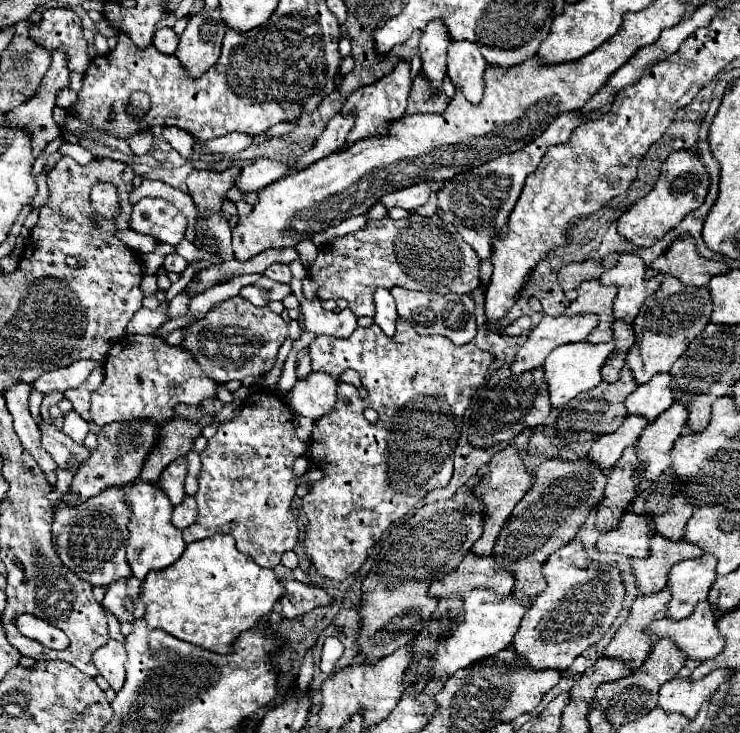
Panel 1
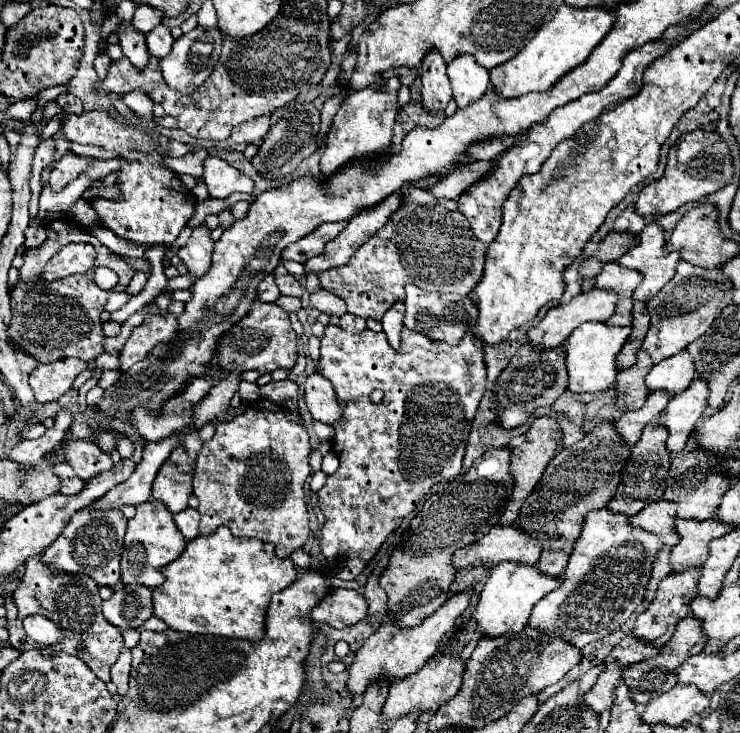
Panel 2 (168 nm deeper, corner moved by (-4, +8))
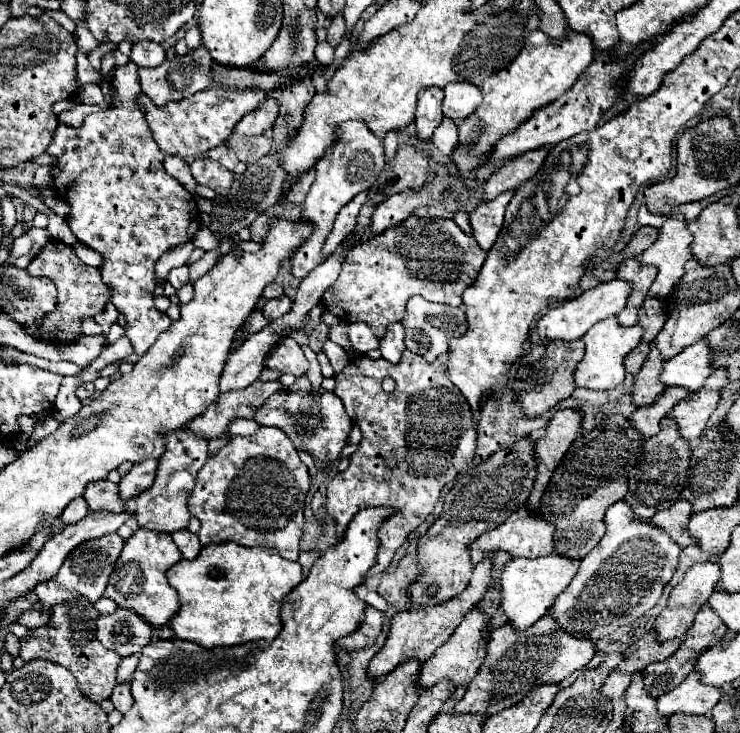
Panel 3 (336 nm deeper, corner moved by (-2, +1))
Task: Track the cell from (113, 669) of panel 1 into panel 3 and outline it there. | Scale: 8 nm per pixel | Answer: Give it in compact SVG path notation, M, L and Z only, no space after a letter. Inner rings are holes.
M127 682L115 686L115 690L113 690L113 694L111 694L111 702L113 702L113 706L115 706L119 712L123 712L123 714L131 708L133 696L131 696L131 690L129 690L129 684L127 684Z

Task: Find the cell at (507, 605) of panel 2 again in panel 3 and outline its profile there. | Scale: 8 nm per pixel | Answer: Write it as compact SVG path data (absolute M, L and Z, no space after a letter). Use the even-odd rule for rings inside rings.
M551 554L547 558L513 558L501 574L501 610L507 616L507 622L513 630L527 630L533 622L537 622L549 610L549 604L561 594L577 572L577 562L567 560L559 554Z

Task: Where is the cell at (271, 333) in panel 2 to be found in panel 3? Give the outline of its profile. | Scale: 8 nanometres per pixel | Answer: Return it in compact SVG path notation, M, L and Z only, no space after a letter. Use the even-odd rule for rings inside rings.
M283 336L267 354L265 358L265 368L275 370L279 374L293 374L293 376L303 376L309 370L309 362L301 352L301 346L291 338Z

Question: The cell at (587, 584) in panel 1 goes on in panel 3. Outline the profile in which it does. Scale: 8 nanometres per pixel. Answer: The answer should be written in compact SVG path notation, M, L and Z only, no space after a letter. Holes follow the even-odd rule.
M625 500L615 502L605 512L607 532L599 544L579 560L573 582L557 596L549 614L571 636L599 642L619 626L631 624L661 598L663 586L673 578L679 560L679 546L649 522L639 522Z

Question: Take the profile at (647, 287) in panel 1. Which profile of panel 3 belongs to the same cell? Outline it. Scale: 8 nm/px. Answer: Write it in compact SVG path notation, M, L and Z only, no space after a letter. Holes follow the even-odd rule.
M683 216L667 218L667 222L661 226L661 232L659 232L655 244L649 246L639 256L641 264L657 268L657 278L647 292L649 298L663 300L685 274L683 266L691 258L689 244L693 238L685 224L687 222Z

